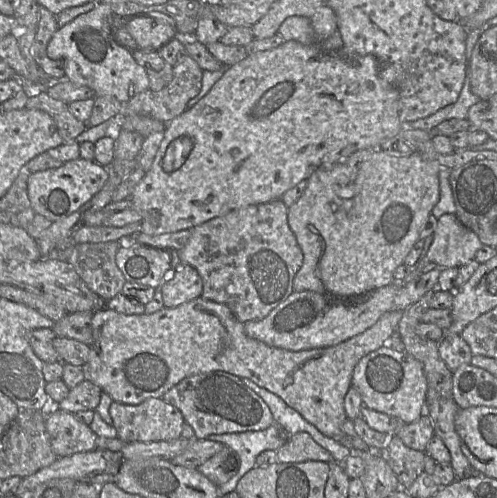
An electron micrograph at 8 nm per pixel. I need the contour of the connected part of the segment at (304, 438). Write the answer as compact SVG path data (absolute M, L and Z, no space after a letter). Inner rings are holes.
M299 432L288 437L276 452L278 462L281 463L299 463L310 460L335 462L330 452L317 444L306 432Z

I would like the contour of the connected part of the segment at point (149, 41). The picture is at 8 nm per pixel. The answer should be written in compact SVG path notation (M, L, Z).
M151 12L151 17L137 17L129 21L127 30L138 44L134 48L158 46L176 32L171 18L163 13Z

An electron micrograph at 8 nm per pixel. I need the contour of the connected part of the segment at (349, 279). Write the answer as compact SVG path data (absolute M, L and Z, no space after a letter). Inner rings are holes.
M363 149L354 152L349 157L333 165L313 171L307 179L307 187L302 196L288 209L288 224L294 233L303 253L303 264L293 281L293 291L313 291L323 294L331 300L351 300L347 303L357 304L367 299L373 291L393 282L395 269L404 263L404 259L413 245L420 239L419 233L428 219L433 207L440 197L439 171L441 167L437 160L427 160L418 153L409 156L396 156L382 149Z

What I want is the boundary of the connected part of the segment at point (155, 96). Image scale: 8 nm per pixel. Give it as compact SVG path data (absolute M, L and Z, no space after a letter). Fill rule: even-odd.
M185 53L178 63L173 66L173 77L168 85L161 90L147 89L122 104L122 115L147 115L154 119L169 123L172 119L186 111L187 103L194 98L201 89L203 70L196 61Z

